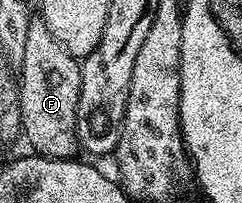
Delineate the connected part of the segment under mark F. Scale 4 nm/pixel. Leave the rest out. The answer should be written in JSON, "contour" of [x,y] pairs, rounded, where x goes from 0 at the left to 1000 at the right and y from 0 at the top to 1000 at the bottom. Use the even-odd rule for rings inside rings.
{"contour":[[[136,79],[120,187],[103,187],[103,271],[70,325],[79,498],[87,502],[91,665],[169,768],[289,788],[314,764],[326,690],[310,670],[318,502],[335,463],[335,315],[219,187],[169,79]]]}

